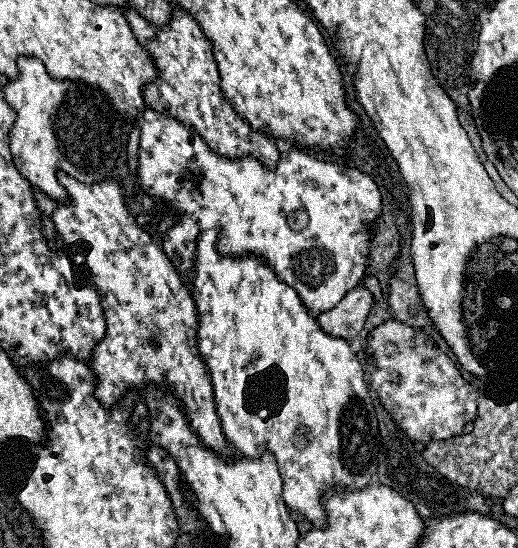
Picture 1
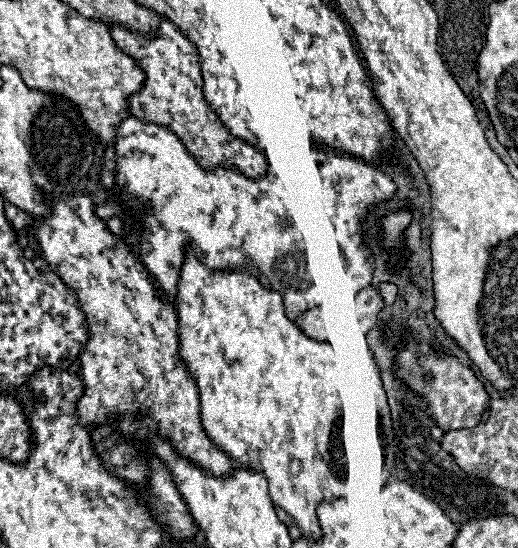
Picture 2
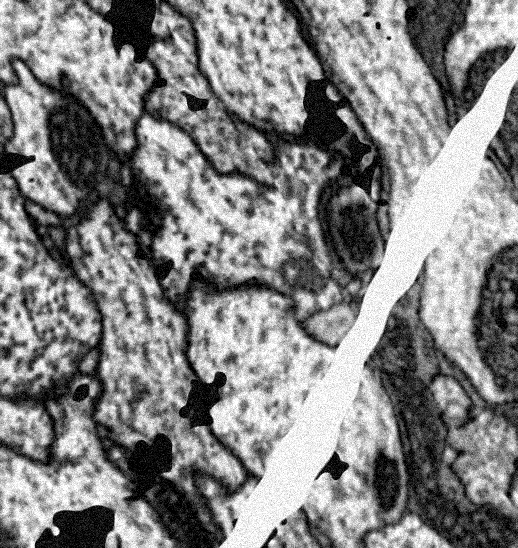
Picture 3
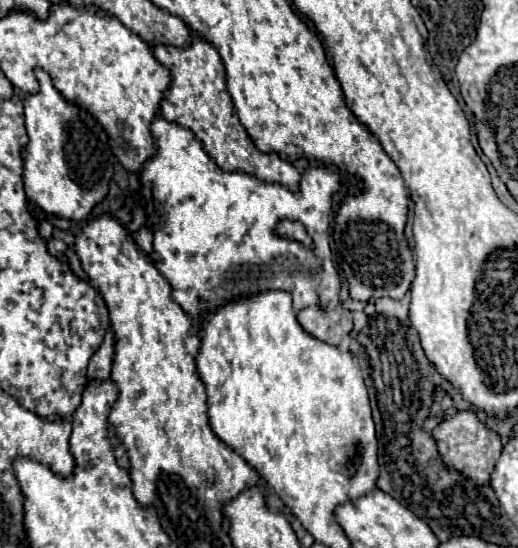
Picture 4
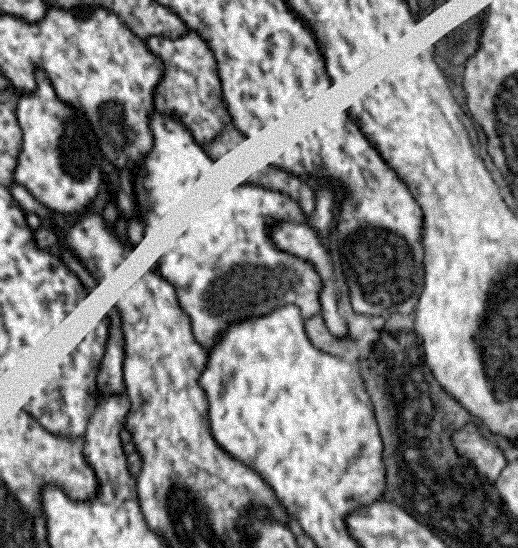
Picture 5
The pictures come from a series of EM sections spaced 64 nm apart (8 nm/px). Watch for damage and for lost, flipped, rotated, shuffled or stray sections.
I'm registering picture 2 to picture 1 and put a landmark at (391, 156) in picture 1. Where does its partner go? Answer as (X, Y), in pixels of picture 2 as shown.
(410, 152)

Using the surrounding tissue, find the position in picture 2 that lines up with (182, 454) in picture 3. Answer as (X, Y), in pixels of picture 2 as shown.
(166, 453)

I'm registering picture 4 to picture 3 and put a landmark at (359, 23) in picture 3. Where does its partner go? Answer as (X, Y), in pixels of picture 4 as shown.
(381, 44)

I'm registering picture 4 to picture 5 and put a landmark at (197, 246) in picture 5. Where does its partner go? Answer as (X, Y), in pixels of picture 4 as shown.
(191, 239)

